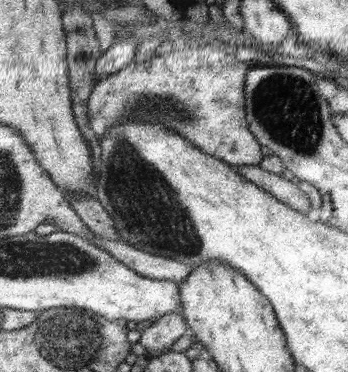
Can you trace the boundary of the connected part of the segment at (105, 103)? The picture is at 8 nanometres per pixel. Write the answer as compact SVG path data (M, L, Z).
M178 39L173 50L163 54L157 52L141 64L132 62L120 71L97 81L86 104L87 124L98 138L103 137L113 125L123 123L127 119L141 121L145 125L165 126L165 129L185 136L185 140L197 146L201 153L225 161L232 167L257 165L263 157L260 145L255 141L252 132L247 130L243 104L243 83L248 68L247 63L236 61L231 51L221 44L195 46L193 40L185 42Z

